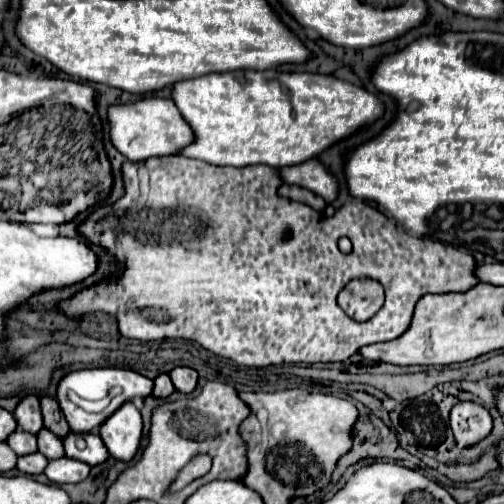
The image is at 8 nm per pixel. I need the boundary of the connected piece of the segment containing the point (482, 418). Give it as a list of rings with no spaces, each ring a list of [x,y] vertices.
[[[458,402],[450,412],[450,426],[456,434],[456,444],[468,448],[492,432],[492,416],[480,404]]]

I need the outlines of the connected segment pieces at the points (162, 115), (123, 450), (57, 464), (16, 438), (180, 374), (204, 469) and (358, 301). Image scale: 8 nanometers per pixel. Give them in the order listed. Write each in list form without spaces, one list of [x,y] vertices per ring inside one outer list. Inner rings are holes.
[[[146,98],[136,104],[124,104],[124,106],[112,106],[110,110],[110,136],[112,144],[130,160],[130,162],[142,162],[154,156],[176,156],[180,148],[190,146],[194,142],[192,128],[182,118],[180,110],[172,100],[164,98]]]
[[[132,402],[118,408],[102,424],[100,438],[116,460],[130,462],[136,456],[142,440],[142,416],[138,408]]]
[[[64,456],[58,460],[50,460],[44,474],[50,482],[56,482],[56,484],[78,484],[88,478],[90,466],[86,462]]]
[[[20,428],[8,438],[8,446],[18,454],[18,456],[26,456],[26,454],[32,454],[34,450],[38,450],[36,446],[36,436],[28,434],[28,432],[22,432]]]
[[[174,368],[170,372],[170,378],[172,378],[176,390],[182,392],[182,394],[194,392],[194,388],[198,384],[198,372],[192,370],[192,368]]]
[[[196,456],[190,460],[190,482],[196,478],[202,478],[210,470],[210,458],[208,456]]]
[[[358,278],[339,293],[337,302],[352,318],[372,318],[382,307],[384,298],[384,288],[376,280]]]

